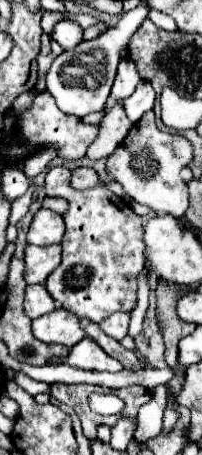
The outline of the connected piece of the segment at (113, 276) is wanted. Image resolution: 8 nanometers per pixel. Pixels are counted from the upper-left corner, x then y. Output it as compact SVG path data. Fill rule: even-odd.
M54 166L46 174L46 194L66 198L70 208L64 214L66 234L62 238L62 264L46 278L46 290L50 296L66 310L74 312L80 318L88 318L92 322L102 322L114 312L132 312L136 306L138 294L138 275L144 268L142 256L142 218L118 196L108 192L106 188L90 188L90 190L74 190L70 186L70 170L64 166Z

